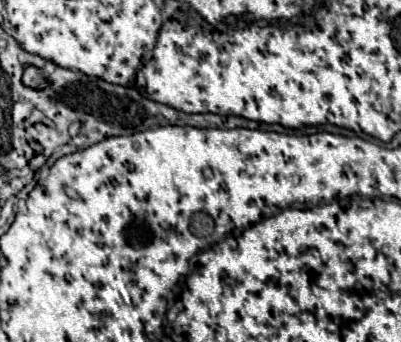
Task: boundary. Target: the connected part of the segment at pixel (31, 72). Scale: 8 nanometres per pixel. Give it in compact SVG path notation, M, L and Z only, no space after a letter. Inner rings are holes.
M26 67L22 81L24 81L24 85L28 85L28 87L44 87L44 85L46 85L44 77L40 75L40 71L38 71L36 67Z

